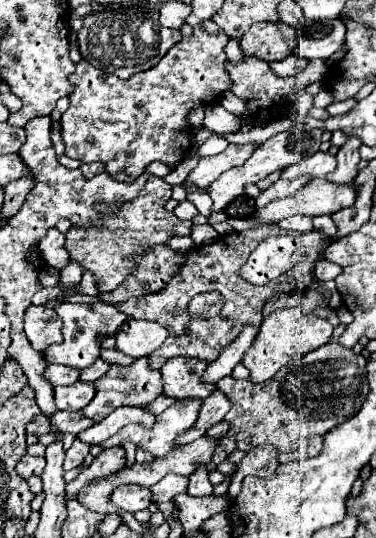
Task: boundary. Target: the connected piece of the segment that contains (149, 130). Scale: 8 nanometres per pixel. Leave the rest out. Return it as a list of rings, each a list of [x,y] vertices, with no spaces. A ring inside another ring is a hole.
[[[206,20],[206,24],[194,28],[192,36],[184,36],[172,46],[158,66],[128,80],[100,72],[86,60],[78,62],[76,72],[70,76],[74,84],[74,92],[68,96],[70,108],[62,114],[66,156],[80,162],[102,162],[106,172],[118,182],[136,180],[154,160],[176,170],[192,144],[192,130],[188,130],[186,122],[188,112],[204,106],[202,98],[214,100],[232,86],[224,68],[226,42],[228,36],[222,28]]]

